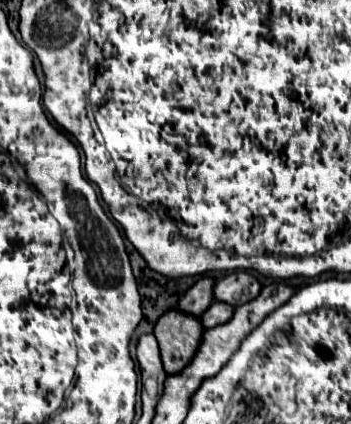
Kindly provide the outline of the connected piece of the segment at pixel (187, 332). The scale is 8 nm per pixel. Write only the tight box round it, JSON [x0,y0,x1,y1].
[154,308,204,374]

